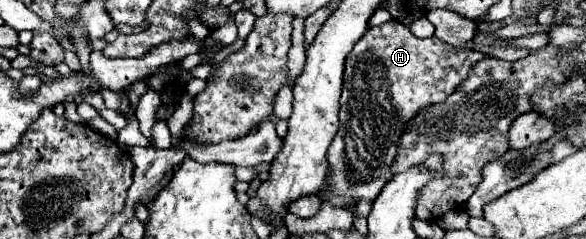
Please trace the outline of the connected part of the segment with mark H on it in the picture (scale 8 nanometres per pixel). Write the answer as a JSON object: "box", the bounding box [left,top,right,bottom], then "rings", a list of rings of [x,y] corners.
{"box":[317,20,487,208],"rings":[[[389,20],[381,26],[373,26],[367,34],[355,44],[345,62],[343,76],[343,94],[341,94],[341,112],[339,112],[339,130],[327,150],[331,174],[327,176],[327,186],[317,194],[321,202],[331,204],[335,208],[349,208],[359,200],[375,200],[383,186],[393,178],[391,164],[399,150],[399,140],[405,134],[409,120],[413,120],[423,108],[431,104],[445,102],[447,96],[467,78],[471,66],[479,60],[485,60],[487,54],[477,50],[459,50],[441,42],[439,38],[415,38],[409,26]]]}

